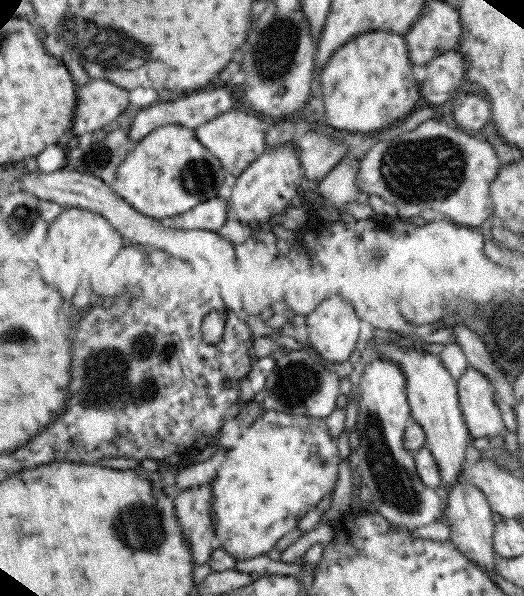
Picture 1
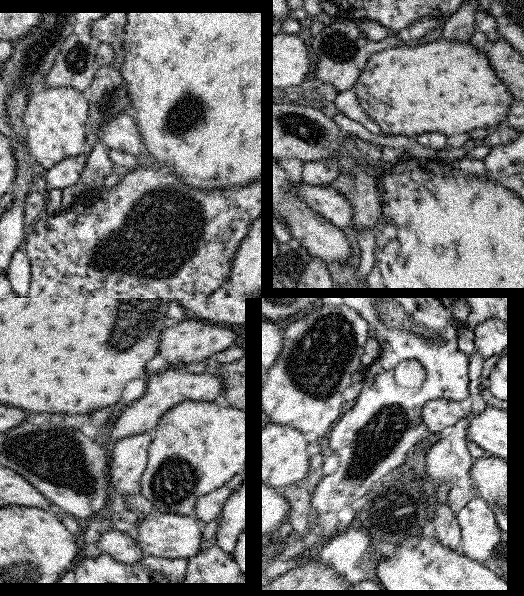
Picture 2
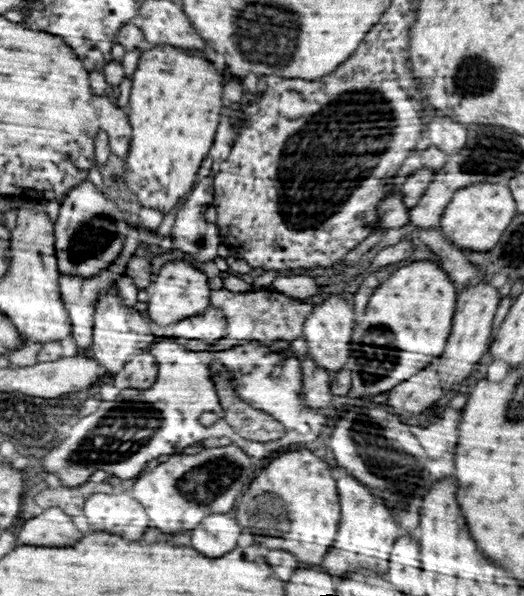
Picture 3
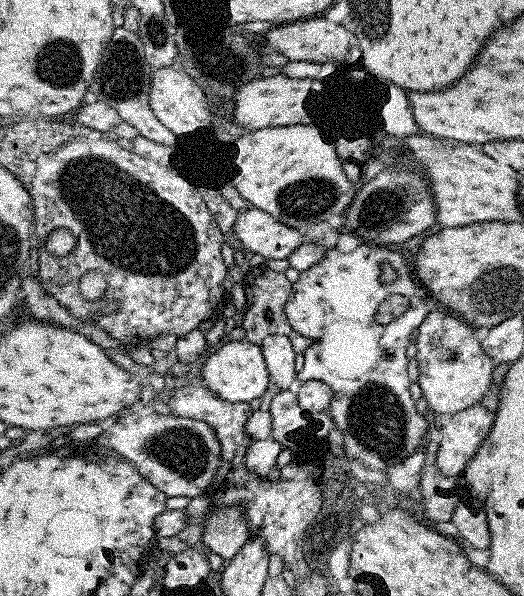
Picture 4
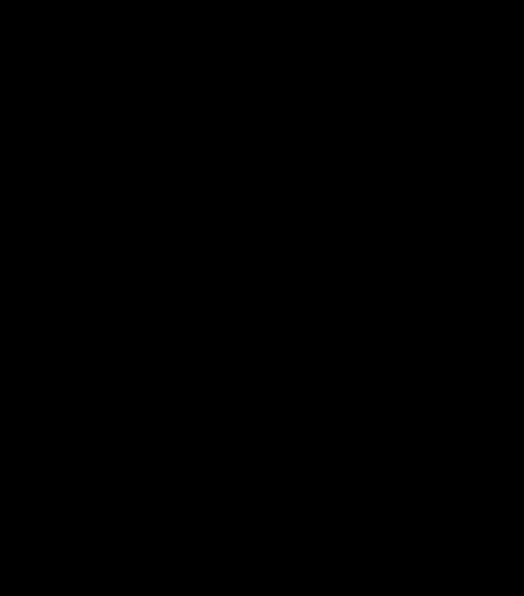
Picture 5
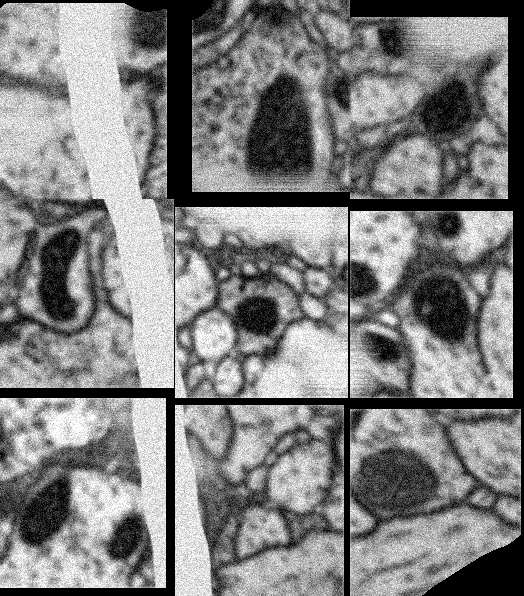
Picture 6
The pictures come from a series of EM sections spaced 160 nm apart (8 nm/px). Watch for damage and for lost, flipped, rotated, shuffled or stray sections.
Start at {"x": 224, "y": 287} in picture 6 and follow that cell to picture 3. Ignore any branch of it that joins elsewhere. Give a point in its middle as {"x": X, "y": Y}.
{"x": 260, "y": 315}

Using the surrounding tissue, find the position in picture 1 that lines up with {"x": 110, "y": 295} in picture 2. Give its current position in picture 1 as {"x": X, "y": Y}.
{"x": 193, "y": 377}

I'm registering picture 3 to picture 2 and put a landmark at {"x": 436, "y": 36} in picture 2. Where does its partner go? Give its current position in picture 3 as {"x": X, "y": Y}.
{"x": 211, "y": 141}

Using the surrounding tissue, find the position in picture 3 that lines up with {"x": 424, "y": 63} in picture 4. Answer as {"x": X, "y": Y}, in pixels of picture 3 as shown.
{"x": 492, "y": 468}

